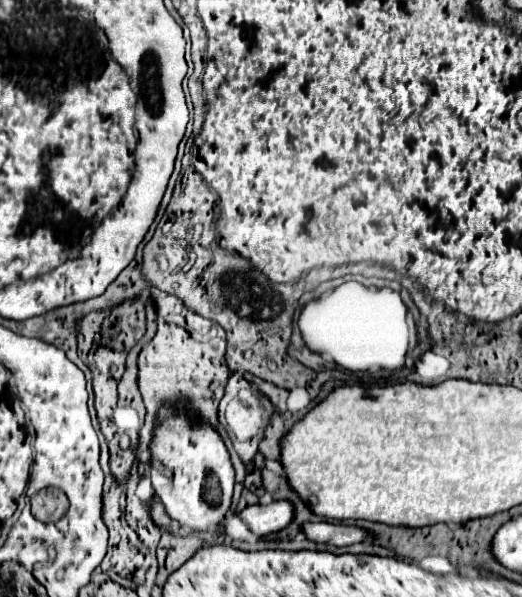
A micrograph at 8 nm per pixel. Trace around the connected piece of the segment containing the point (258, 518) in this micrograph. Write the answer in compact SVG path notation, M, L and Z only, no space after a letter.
M282 499L268 505L252 505L240 513L240 519L260 537L276 533L294 521L294 503Z

